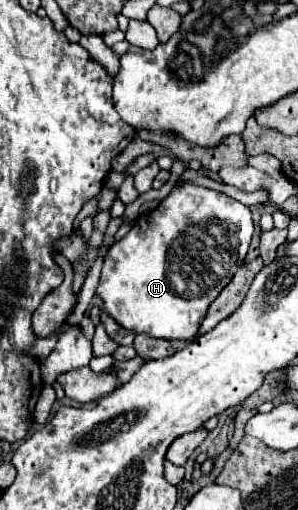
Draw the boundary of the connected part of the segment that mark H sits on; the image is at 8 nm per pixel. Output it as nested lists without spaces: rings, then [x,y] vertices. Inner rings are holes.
[[[186,182],[182,186],[174,186],[172,192],[160,202],[156,212],[152,210],[144,216],[144,222],[146,224],[140,224],[140,218],[136,218],[132,230],[122,240],[110,246],[104,258],[104,268],[100,274],[96,296],[92,298],[92,306],[104,308],[120,326],[136,334],[146,332],[156,338],[192,342],[198,336],[200,322],[204,320],[208,306],[234,278],[236,270],[246,258],[254,232],[250,208],[226,196],[224,192]]]

